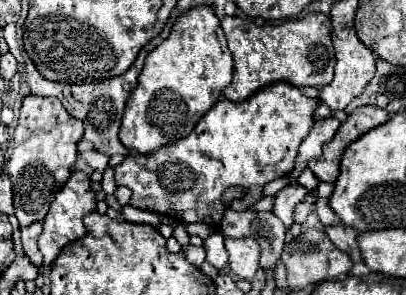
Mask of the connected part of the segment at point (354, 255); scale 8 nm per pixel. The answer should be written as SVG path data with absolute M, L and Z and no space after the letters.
M338 224L338 226L326 226L326 236L340 248L344 250L352 262L362 262L360 258L360 252L358 252L358 244L356 244L356 236L358 232L354 228L348 228L344 224Z

